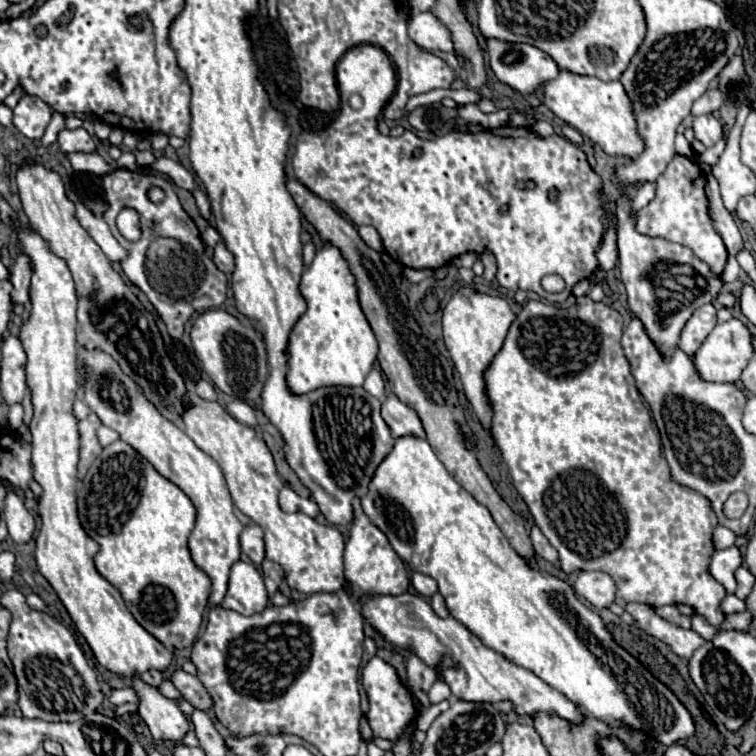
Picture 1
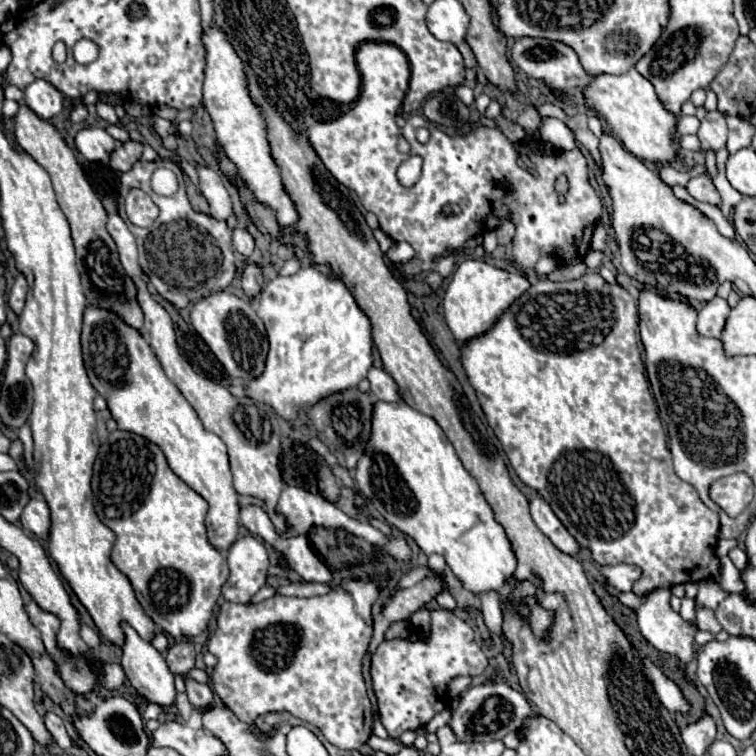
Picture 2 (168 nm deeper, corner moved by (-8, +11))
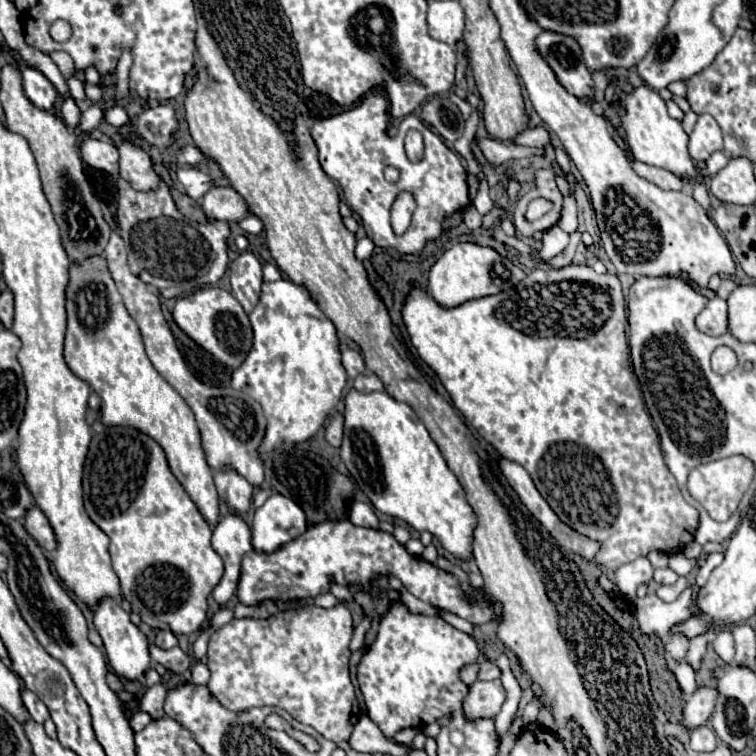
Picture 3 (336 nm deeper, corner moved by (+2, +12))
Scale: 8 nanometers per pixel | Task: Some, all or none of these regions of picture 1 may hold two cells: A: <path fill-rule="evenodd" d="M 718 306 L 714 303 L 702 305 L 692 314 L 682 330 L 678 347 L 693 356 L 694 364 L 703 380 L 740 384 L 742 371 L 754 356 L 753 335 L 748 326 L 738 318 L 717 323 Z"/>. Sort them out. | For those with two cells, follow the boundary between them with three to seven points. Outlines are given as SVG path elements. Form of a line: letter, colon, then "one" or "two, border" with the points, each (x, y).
A: two, border (717, 323), (704, 339), (693, 355)

